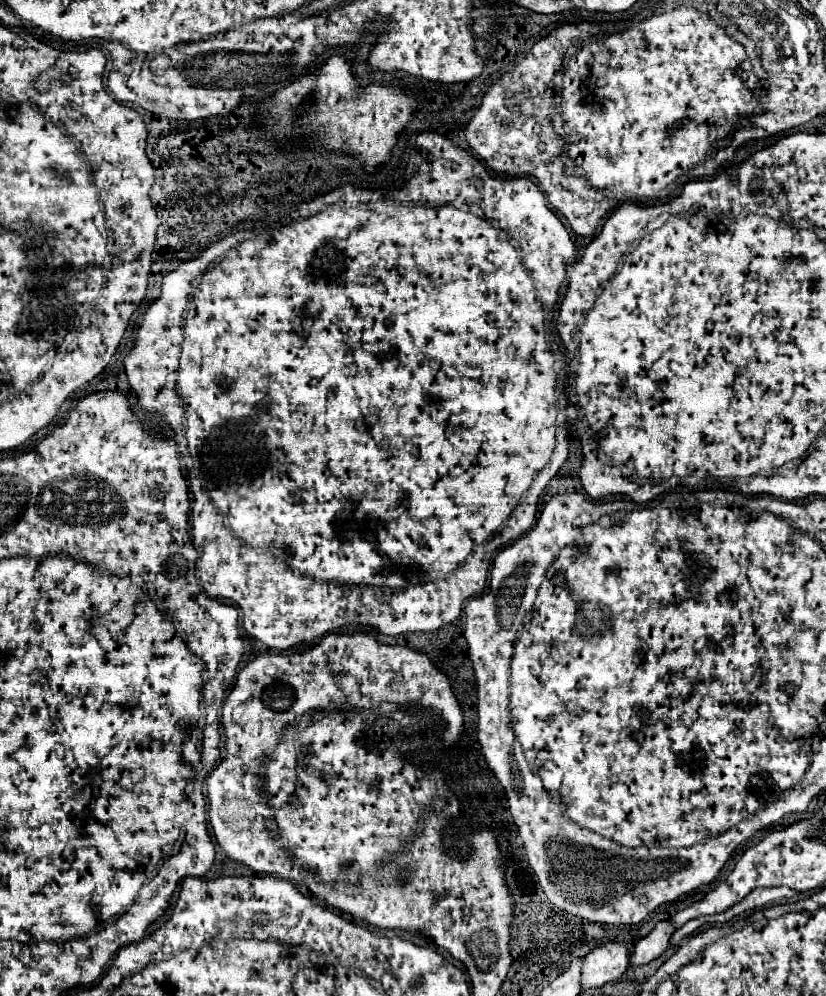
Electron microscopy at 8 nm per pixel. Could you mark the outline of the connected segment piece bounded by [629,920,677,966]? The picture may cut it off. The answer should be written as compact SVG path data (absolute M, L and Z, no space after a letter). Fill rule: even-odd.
M661 920L645 938L641 938L635 944L635 950L631 954L629 964L631 966L641 966L641 964L649 964L657 956L661 956L667 950L669 940L671 940L675 930L677 928L671 924L671 920Z

